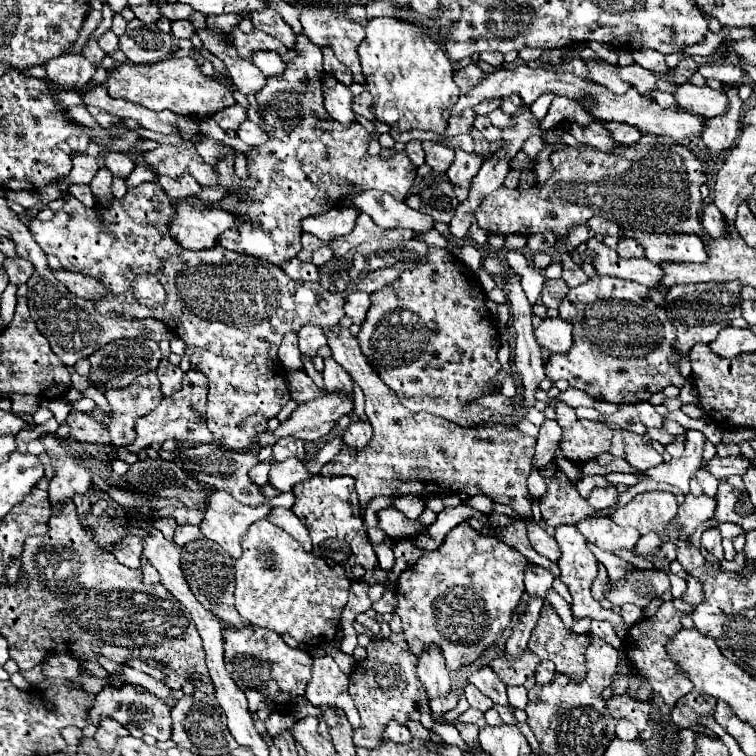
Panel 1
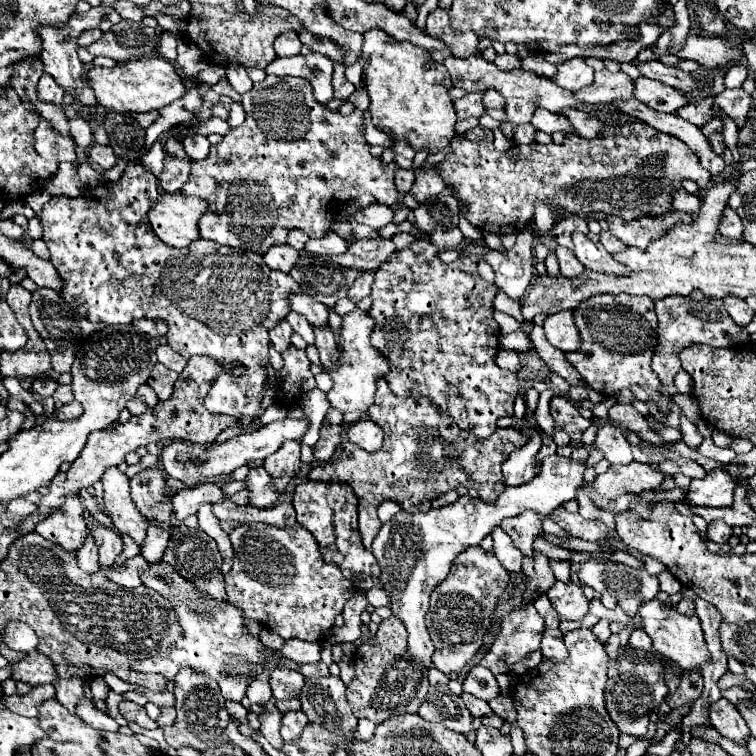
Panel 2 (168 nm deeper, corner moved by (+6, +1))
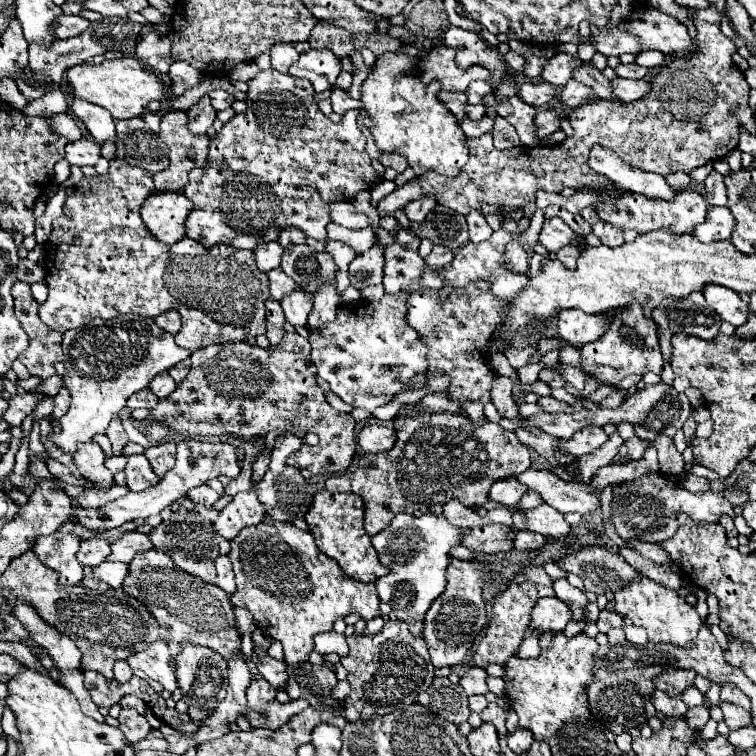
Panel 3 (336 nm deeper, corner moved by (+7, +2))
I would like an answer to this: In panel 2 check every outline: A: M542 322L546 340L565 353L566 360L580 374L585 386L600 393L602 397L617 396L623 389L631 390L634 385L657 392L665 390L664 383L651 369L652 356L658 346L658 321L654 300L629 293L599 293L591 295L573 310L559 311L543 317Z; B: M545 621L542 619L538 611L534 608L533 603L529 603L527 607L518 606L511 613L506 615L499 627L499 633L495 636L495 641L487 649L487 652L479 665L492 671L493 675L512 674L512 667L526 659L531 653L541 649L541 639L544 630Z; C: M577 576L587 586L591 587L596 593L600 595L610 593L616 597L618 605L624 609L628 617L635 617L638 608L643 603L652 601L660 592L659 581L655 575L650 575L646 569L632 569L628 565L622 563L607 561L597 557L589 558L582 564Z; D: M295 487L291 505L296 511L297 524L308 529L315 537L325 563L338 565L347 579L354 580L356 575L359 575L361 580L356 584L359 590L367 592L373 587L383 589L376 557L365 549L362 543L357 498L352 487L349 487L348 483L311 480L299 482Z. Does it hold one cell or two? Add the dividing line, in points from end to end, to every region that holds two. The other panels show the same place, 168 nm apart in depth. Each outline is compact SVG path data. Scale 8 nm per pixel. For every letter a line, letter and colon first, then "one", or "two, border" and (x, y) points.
A: two, border (572, 310), (572, 318), (578, 333), (579, 342), (573, 351), (565, 354)
B: one
C: one
D: one

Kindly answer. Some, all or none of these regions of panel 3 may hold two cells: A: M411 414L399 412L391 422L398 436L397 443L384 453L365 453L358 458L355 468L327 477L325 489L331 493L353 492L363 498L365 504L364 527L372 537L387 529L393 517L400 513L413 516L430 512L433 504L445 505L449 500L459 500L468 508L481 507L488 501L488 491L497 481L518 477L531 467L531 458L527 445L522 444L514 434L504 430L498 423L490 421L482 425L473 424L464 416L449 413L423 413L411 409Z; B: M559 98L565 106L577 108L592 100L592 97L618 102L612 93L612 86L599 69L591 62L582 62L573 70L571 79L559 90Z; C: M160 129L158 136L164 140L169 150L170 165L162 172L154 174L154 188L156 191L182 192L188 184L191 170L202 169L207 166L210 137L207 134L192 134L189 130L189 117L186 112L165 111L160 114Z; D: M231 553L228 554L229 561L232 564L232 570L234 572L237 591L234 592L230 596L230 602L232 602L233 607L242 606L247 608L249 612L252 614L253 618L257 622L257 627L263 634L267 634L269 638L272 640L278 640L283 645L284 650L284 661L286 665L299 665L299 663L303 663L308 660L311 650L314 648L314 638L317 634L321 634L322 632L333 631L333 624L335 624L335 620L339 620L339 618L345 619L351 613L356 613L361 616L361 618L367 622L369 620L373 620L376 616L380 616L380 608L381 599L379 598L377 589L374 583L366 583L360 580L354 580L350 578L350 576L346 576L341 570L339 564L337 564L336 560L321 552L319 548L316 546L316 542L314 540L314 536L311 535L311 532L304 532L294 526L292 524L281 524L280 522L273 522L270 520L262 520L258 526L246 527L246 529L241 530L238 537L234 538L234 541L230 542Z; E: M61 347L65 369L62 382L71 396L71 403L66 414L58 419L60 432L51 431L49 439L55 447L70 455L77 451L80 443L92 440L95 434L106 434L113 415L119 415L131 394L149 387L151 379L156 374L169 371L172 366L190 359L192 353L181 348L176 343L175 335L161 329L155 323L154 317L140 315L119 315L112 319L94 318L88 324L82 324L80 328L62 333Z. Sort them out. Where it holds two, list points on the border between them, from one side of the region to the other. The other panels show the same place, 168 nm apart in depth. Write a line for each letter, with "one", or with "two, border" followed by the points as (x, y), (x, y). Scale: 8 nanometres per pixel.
A: one
B: two, border (572, 77), (583, 83), (593, 95)
C: one
D: one
E: one

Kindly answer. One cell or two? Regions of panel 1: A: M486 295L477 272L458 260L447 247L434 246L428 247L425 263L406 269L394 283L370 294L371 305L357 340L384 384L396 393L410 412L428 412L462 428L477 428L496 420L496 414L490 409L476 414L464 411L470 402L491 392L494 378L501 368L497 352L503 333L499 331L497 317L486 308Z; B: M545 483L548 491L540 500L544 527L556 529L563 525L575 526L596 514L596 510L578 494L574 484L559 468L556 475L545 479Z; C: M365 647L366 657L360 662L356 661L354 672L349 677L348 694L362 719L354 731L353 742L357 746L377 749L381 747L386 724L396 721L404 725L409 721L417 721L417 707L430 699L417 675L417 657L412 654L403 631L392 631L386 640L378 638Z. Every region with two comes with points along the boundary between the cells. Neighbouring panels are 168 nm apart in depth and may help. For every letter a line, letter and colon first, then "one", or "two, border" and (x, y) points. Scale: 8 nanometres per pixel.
A: one
B: one
C: one

